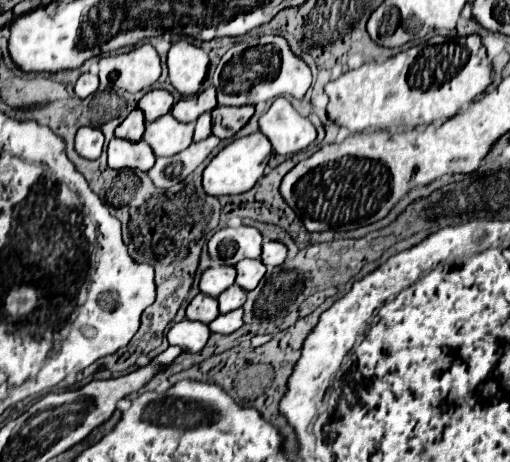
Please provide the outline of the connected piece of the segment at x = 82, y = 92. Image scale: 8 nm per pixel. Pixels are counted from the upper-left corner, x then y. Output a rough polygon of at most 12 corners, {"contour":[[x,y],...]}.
{"contour":[[82,74],[76,82],[78,98],[92,96],[98,90],[98,76]]}

